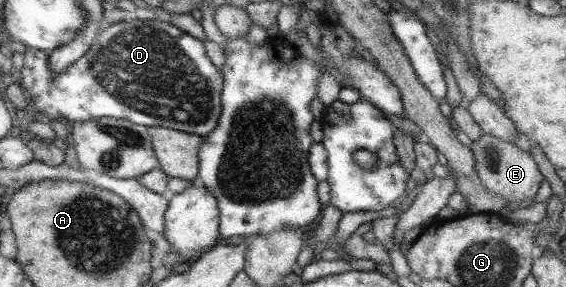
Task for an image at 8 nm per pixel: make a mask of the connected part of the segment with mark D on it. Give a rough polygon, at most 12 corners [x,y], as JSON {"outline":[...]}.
{"outline":[[166,18],[112,24],[56,78],[26,47],[38,117],[207,136],[223,73]]}

